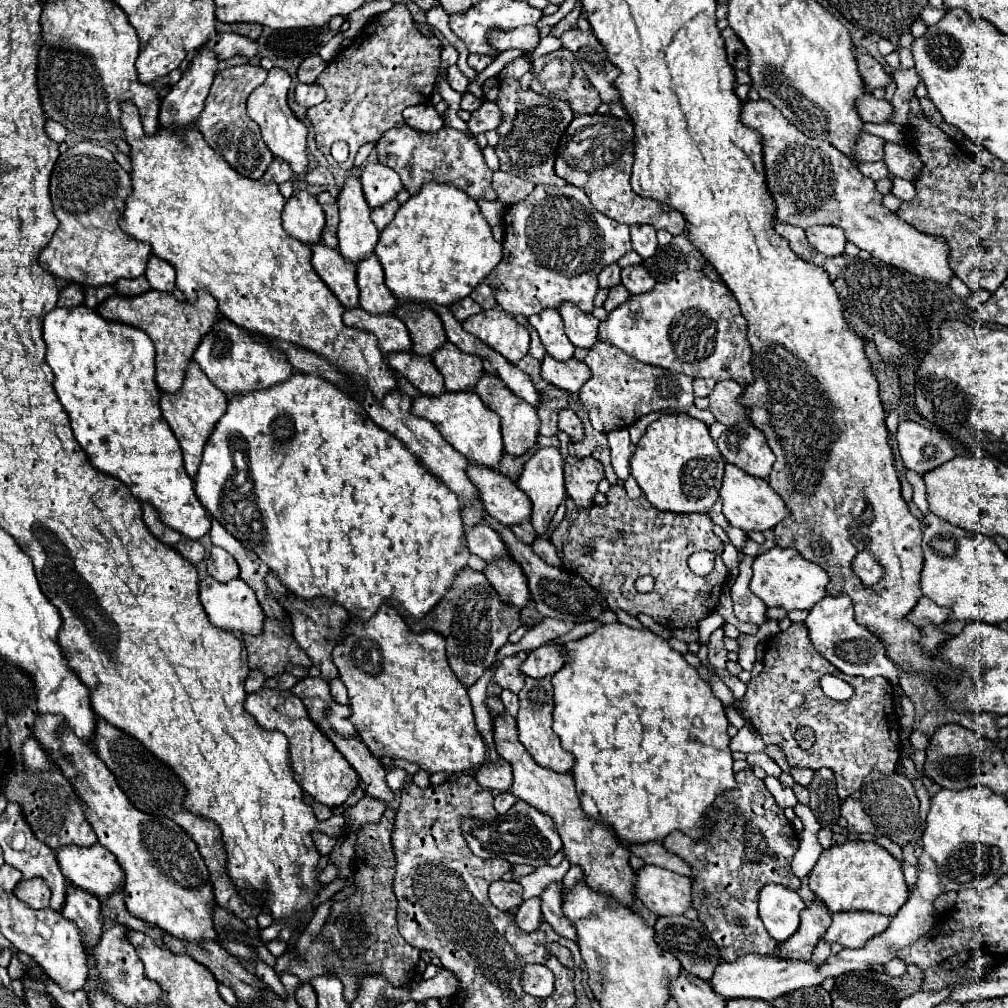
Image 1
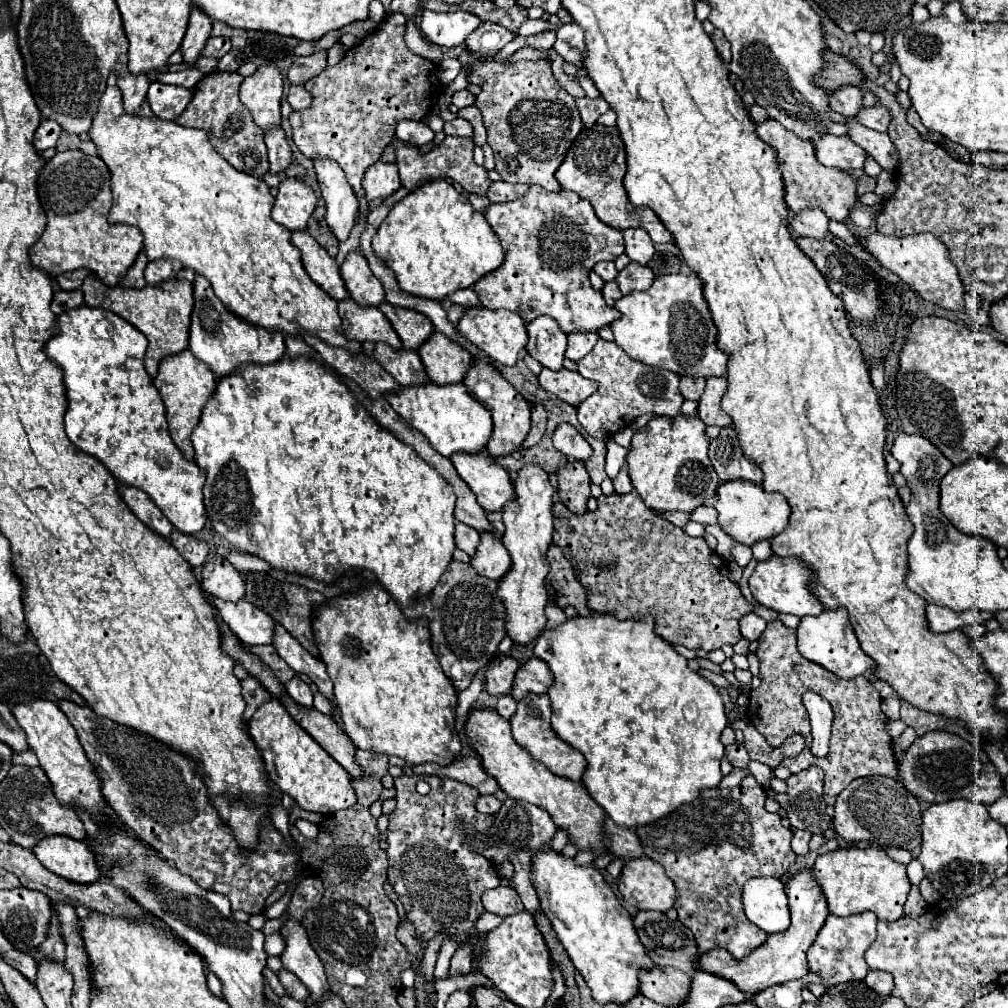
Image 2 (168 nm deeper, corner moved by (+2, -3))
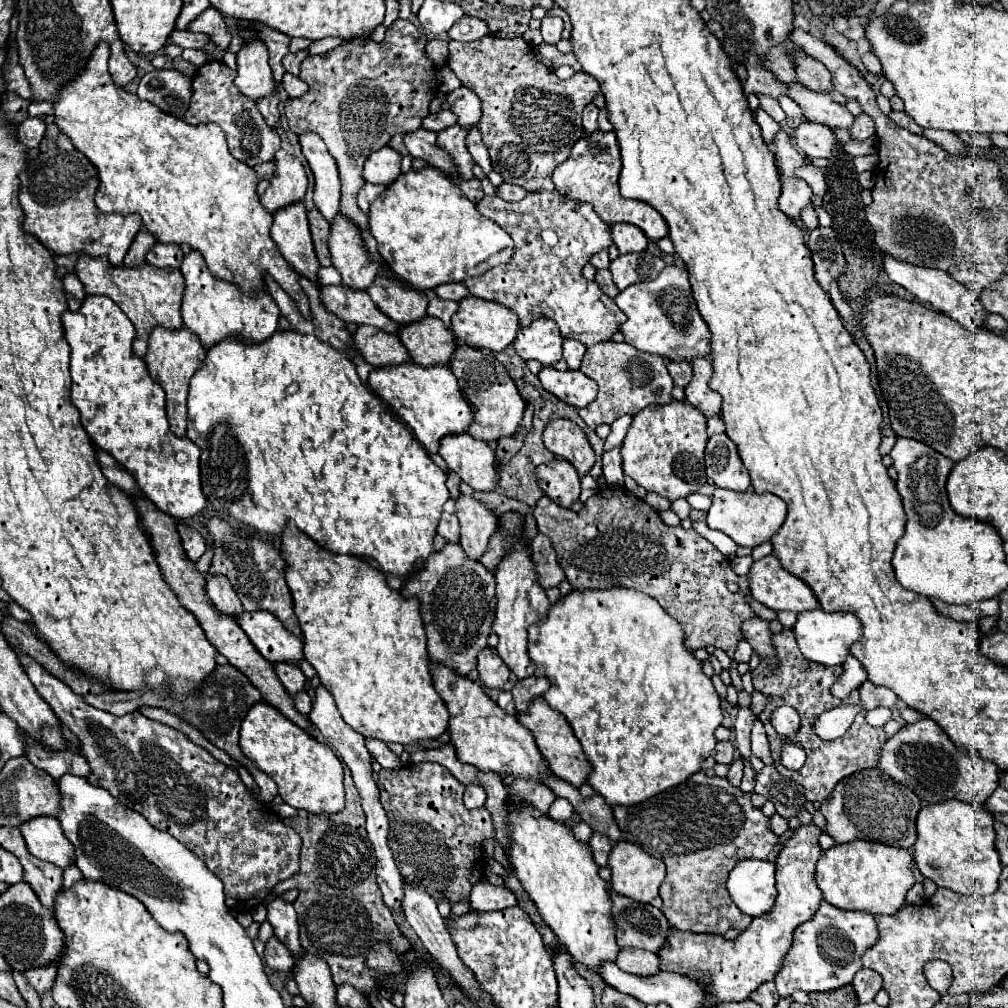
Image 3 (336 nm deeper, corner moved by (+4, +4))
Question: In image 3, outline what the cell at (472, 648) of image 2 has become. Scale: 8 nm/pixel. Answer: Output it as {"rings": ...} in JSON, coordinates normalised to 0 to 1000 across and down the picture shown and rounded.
{"rings":[[[443,540],[439,546],[432,548],[432,554],[426,554],[422,563],[414,569],[410,569],[400,587],[404,591],[412,591],[418,597],[418,611],[424,627],[424,647],[430,657],[439,659],[447,665],[451,665],[457,671],[463,671],[473,661],[473,649],[483,643],[483,633],[489,627],[489,615],[491,615],[491,573],[489,569],[477,560],[467,556],[455,540]]]}

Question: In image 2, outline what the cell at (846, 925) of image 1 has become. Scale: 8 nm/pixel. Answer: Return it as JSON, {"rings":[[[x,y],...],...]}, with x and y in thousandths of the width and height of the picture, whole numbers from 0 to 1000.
{"rings":[[[852,906],[844,910],[830,910],[830,908],[820,908],[818,918],[811,926],[811,934],[803,939],[801,953],[803,953],[803,963],[814,967],[814,975],[822,981],[832,975],[840,973],[856,973],[858,967],[862,965],[862,959],[856,951],[856,945],[860,939],[868,934],[868,918],[870,910],[868,906]]]}

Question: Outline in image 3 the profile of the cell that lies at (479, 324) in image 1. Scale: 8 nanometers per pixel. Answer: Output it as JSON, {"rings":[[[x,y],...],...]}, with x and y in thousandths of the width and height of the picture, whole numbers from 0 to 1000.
{"rings":[[[463,294],[455,300],[455,308],[449,312],[447,327],[453,333],[453,341],[463,341],[469,345],[483,345],[487,349],[497,349],[505,341],[509,341],[513,327],[515,327],[515,317],[509,308],[501,306],[495,300],[485,300],[485,298],[473,296],[473,294]]]}

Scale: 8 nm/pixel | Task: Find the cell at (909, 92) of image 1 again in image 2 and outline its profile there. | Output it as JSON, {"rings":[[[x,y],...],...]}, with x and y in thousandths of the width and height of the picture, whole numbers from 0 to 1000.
{"rings":[[[872,104],[864,108],[854,108],[854,112],[850,112],[850,120],[866,130],[880,130],[884,116],[882,116],[882,110]]]}

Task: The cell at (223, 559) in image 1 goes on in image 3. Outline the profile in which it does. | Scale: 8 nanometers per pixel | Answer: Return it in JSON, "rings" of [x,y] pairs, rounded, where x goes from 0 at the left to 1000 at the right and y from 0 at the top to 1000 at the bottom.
{"rings":[[[205,567],[205,589],[211,595],[211,599],[215,601],[215,605],[219,605],[219,607],[223,607],[227,611],[239,609],[239,605],[241,605],[239,595],[233,589],[233,585],[231,585],[225,571]]]}

